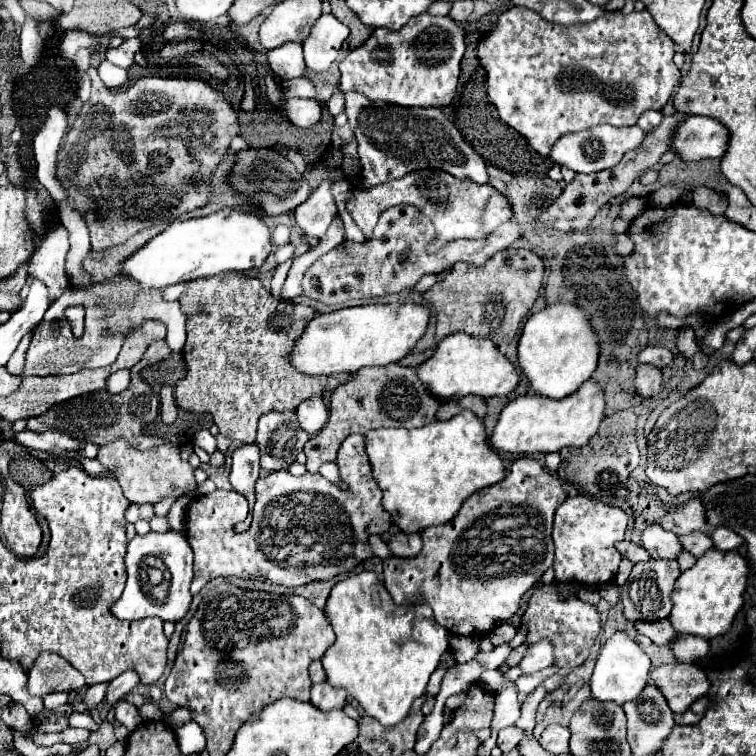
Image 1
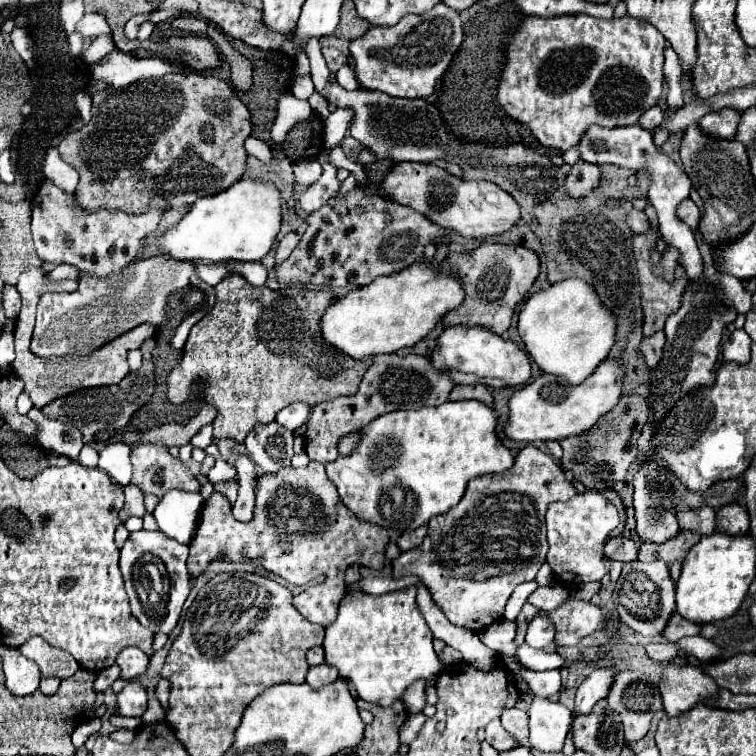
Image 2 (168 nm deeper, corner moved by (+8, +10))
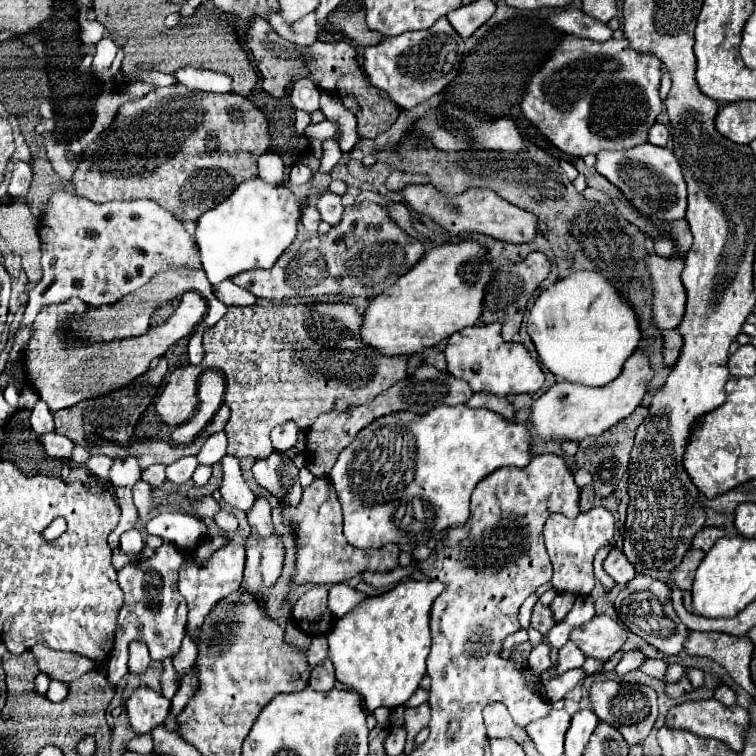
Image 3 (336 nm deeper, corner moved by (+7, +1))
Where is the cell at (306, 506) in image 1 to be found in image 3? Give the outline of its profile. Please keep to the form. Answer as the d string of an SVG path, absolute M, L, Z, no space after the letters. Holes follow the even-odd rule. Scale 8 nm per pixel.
M315 478L309 488L303 490L303 500L299 506L283 504L283 514L295 528L297 540L297 578L295 586L299 584L339 584L345 582L363 570L387 572L399 566L399 546L383 546L379 550L359 550L347 544L343 536L343 518L341 518L341 504L337 494L327 478Z

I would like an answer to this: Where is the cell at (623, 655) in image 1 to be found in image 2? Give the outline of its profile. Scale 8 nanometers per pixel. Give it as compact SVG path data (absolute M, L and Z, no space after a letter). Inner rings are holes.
M594 667L594 671L582 681L582 685L576 691L574 715L590 713L590 709L596 705L596 701L600 701L608 695L616 673L618 673L616 667Z

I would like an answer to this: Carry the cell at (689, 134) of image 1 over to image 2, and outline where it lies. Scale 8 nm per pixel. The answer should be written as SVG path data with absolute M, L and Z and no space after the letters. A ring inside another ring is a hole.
M734 109L712 111L698 121L698 127L714 139L734 139L740 123L740 113Z

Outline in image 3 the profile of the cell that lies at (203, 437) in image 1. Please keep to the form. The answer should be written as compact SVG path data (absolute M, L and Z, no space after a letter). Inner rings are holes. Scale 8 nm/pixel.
M225 456L225 460L221 464L223 464L223 486L221 486L223 500L229 506L247 514L247 510L251 510L251 506L255 502L255 494L251 492L251 488L243 480L239 458L237 456Z

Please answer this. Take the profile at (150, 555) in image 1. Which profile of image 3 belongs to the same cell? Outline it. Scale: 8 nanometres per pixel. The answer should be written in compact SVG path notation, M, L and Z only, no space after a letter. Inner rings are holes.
M163 544L157 550L157 554L151 556L149 560L141 562L141 566L127 564L121 570L117 570L117 582L123 590L125 602L119 612L119 620L117 620L119 630L115 632L115 650L111 650L111 660L109 660L107 680L111 684L117 684L128 673L128 647L131 640L145 640L151 660L155 661L155 664L161 664L165 658L173 658L179 652L183 636L185 636L185 624L187 624L187 602L177 590L177 574L179 574L181 564L183 564L183 554L179 550L175 550L175 546Z

